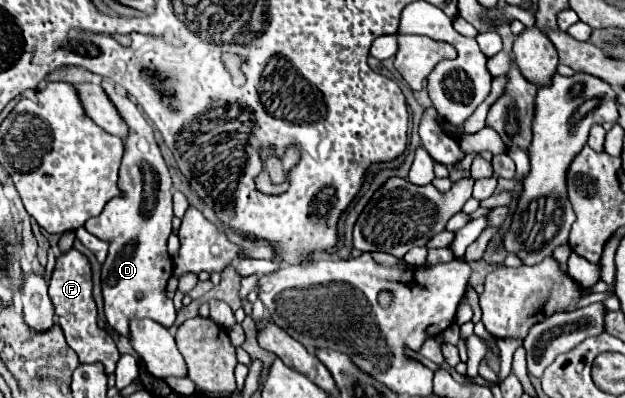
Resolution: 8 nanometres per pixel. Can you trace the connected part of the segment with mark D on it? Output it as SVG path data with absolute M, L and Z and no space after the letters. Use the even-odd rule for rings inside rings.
M104 80L102 88L130 126L130 136L124 142L124 158L118 180L122 196L108 200L102 214L84 224L90 234L110 244L108 258L102 264L104 314L108 324L122 336L128 336L128 324L136 318L150 318L170 328L176 320L176 310L174 306L164 304L166 282L172 276L172 256L166 248L166 240L173 232L170 224L174 217L172 178L154 140L154 130L138 106L114 82ZM138 294L144 298L136 298Z

